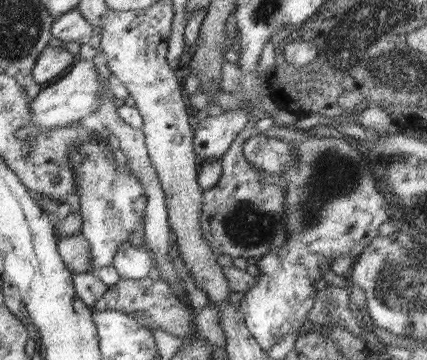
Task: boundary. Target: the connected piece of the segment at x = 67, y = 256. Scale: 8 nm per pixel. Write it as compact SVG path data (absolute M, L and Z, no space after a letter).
M82 235L66 236L58 239L58 252L64 261L67 269L73 273L93 273L93 254L88 240Z

